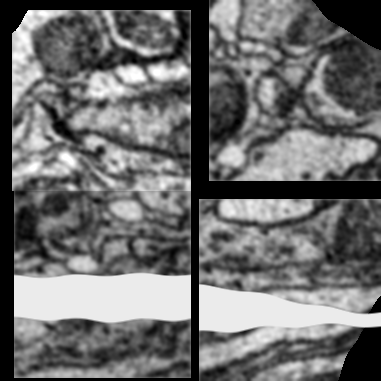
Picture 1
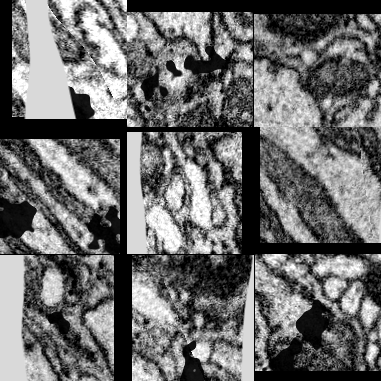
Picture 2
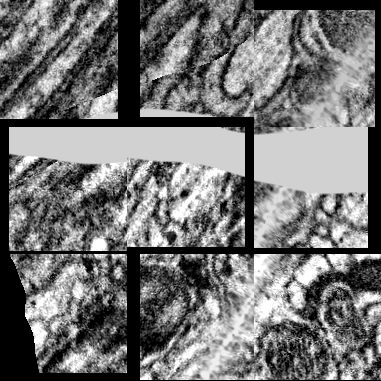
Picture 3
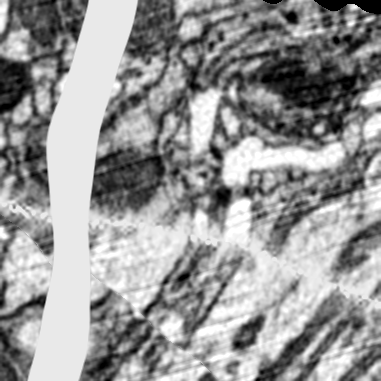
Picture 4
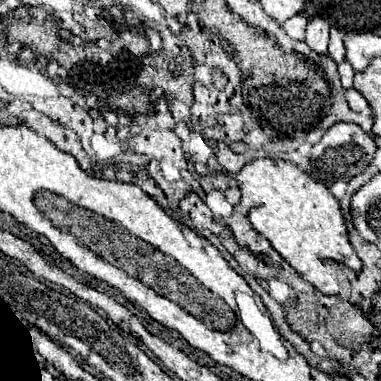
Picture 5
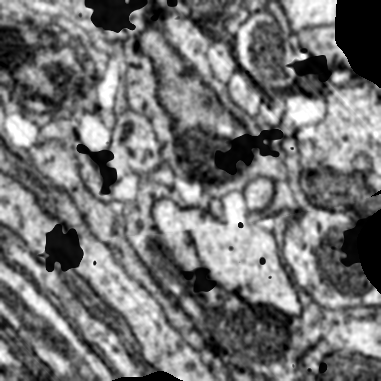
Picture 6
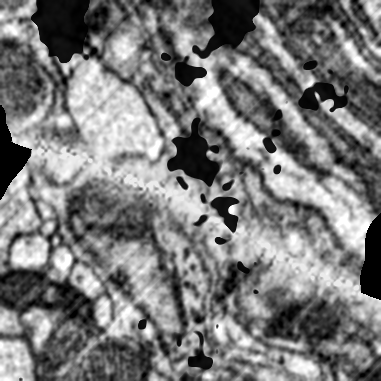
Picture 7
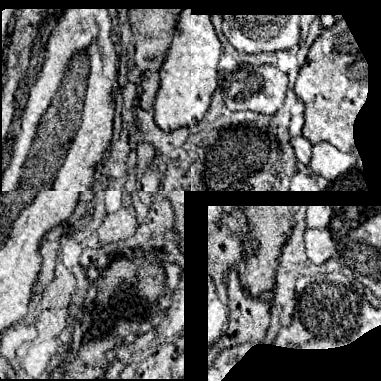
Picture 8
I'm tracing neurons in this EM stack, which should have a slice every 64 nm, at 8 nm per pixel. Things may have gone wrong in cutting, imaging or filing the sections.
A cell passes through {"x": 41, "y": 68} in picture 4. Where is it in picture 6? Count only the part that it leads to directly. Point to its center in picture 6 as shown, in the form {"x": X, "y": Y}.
{"x": 222, "y": 62}

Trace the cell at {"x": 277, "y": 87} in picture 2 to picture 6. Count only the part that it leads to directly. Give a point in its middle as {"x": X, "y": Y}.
{"x": 236, "y": 254}

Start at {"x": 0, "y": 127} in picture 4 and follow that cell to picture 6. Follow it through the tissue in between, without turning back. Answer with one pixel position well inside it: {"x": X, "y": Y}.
{"x": 301, "y": 109}

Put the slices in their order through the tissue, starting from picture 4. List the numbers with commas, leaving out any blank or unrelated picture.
4, 2, 5, 8, 7, 3, 1, 6

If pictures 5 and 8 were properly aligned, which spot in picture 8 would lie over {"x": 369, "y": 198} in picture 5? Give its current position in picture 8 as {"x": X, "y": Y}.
{"x": 255, "y": 32}

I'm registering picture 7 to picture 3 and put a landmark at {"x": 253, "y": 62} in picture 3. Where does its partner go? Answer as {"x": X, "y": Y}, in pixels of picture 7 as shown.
{"x": 133, "y": 124}

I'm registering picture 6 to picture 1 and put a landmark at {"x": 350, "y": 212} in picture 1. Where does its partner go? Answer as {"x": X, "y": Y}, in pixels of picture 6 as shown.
{"x": 254, "y": 317}

